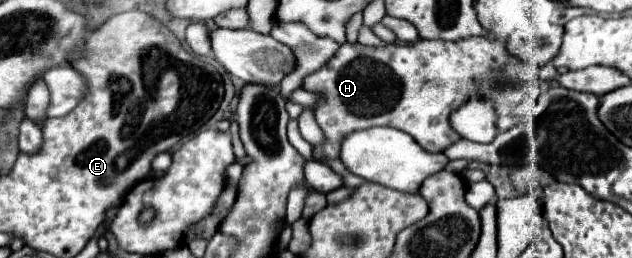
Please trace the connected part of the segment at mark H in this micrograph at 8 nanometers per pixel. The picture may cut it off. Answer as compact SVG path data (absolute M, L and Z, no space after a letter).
M470 37L464 41L428 41L420 39L414 45L386 45L386 47L366 47L360 43L344 43L338 53L318 71L310 73L302 87L310 93L320 95L314 116L319 127L323 131L325 141L314 149L312 157L318 161L338 159L340 145L346 135L370 129L370 127L394 127L400 131L406 131L412 135L412 139L430 153L442 153L446 147L450 147L454 141L458 141L458 133L450 129L450 113L454 109L460 109L462 103L470 101L470 97L486 97L488 101L494 101L498 115L508 115L512 107L518 103L516 99L502 99L496 97L492 87L502 81L508 81L512 75L516 76L517 70L521 70L521 61L510 57L506 47L502 43L488 41L484 37Z

